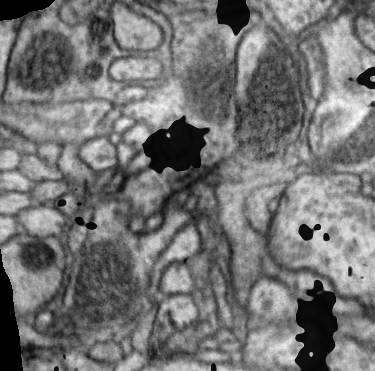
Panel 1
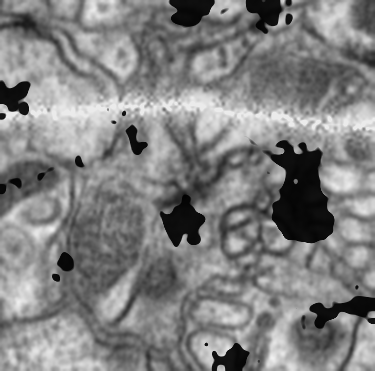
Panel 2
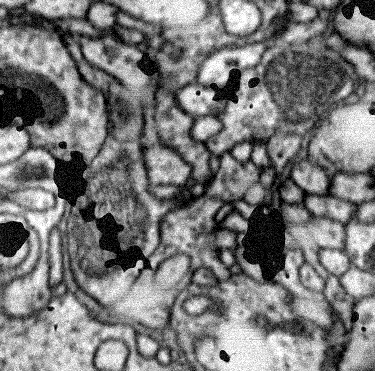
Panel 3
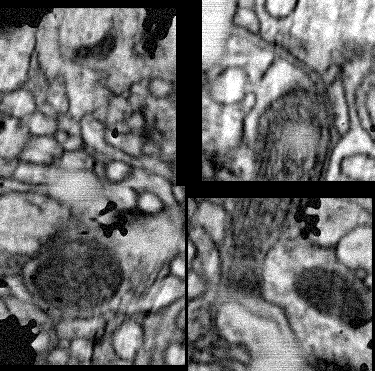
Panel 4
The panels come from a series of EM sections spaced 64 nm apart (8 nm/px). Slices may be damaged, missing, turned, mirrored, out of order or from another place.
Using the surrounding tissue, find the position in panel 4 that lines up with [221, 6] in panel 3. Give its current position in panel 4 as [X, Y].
[145, 357]

